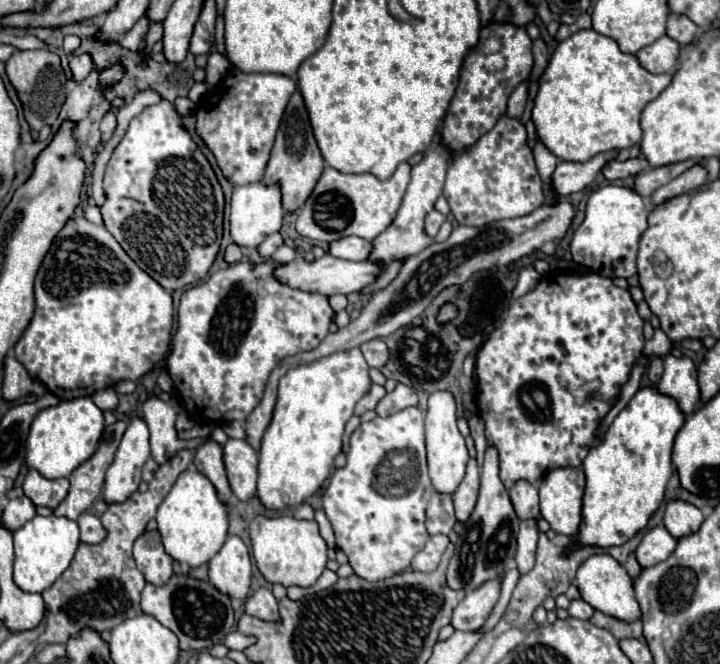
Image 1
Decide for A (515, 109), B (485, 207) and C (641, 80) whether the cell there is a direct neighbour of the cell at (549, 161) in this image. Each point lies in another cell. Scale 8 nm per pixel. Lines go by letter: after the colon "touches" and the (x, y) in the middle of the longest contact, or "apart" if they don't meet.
A: apart
B: touches (538, 174)
C: touches (548, 149)

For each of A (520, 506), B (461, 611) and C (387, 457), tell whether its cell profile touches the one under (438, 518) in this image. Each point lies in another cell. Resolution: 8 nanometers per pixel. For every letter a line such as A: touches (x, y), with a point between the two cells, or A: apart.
A: apart
B: apart
C: touches (424, 514)

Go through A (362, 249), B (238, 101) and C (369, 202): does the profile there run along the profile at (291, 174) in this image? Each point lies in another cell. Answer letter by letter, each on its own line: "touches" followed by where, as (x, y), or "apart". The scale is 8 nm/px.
A: apart
B: touches (275, 135)
C: touches (311, 190)

